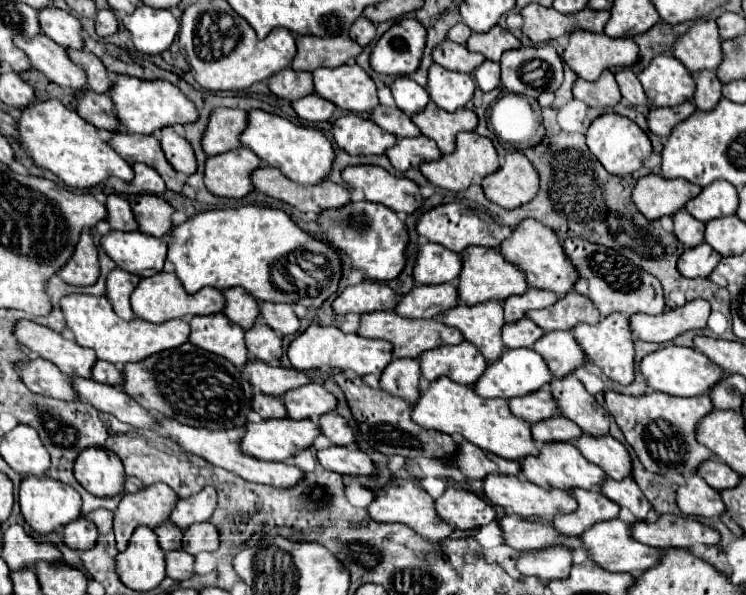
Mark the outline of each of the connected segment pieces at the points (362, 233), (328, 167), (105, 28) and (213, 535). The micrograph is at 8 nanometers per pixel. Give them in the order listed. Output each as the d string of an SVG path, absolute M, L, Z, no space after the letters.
M360 201L348 203L346 207L324 211L318 217L322 225L324 241L332 243L336 249L342 249L350 259L354 269L366 271L368 279L374 281L390 281L396 279L406 267L406 247L408 247L408 231L402 219L388 207L380 203Z
M248 111L248 129L242 133L242 145L252 149L264 163L280 169L286 177L302 185L324 183L332 171L336 153L330 141L314 127L296 125L278 115L264 111Z
M110 9L98 11L94 21L96 21L96 33L100 37L108 37L108 35L112 35L112 33L118 31L118 21L116 21L116 17L114 17L114 13Z
M196 523L184 529L182 549L190 555L196 555L200 551L216 551L218 545L220 545L218 529L212 523Z

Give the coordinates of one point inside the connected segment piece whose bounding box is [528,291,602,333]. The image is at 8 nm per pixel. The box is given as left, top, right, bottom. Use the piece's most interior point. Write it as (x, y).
(571, 309)

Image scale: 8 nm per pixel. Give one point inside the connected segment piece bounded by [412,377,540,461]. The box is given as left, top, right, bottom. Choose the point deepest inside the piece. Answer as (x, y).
(446, 406)

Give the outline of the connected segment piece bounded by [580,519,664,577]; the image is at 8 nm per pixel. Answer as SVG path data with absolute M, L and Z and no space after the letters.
M620 519L602 521L602 523L596 523L592 529L588 529L580 539L584 543L584 549L592 557L592 561L596 561L600 567L604 567L608 571L630 573L630 575L638 577L644 571L648 571L650 567L654 567L662 559L664 553L660 549L656 549L656 547L648 547L648 545L638 543L632 537L630 527L632 527L632 523L626 523L626 521L620 521Z

